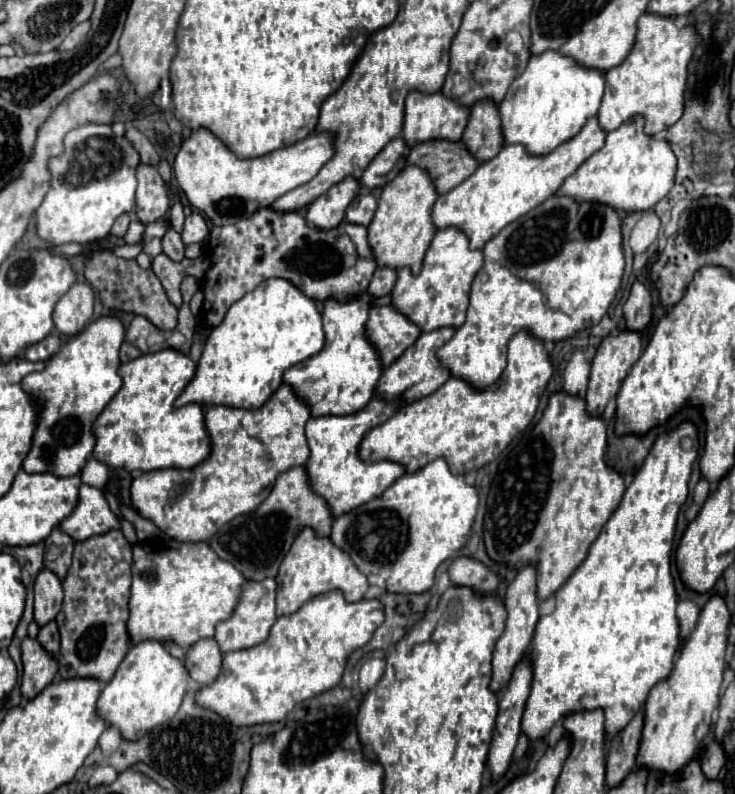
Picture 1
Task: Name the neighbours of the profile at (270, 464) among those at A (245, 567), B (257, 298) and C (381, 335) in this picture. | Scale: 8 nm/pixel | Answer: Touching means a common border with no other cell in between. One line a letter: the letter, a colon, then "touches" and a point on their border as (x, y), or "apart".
A: touches (260, 502)
B: touches (244, 408)
C: apart

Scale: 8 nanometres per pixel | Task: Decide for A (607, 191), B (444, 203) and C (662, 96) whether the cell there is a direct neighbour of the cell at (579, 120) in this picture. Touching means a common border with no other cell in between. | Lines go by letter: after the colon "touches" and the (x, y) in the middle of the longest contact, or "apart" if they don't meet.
A: apart
B: touches (554, 148)
C: touches (602, 96)

